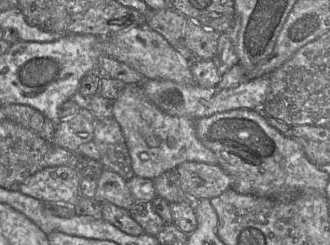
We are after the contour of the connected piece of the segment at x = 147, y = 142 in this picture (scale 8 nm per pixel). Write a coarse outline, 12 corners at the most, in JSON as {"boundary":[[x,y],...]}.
{"boundary":[[140,84],[114,100],[133,173],[218,164],[196,120],[161,111]]}

